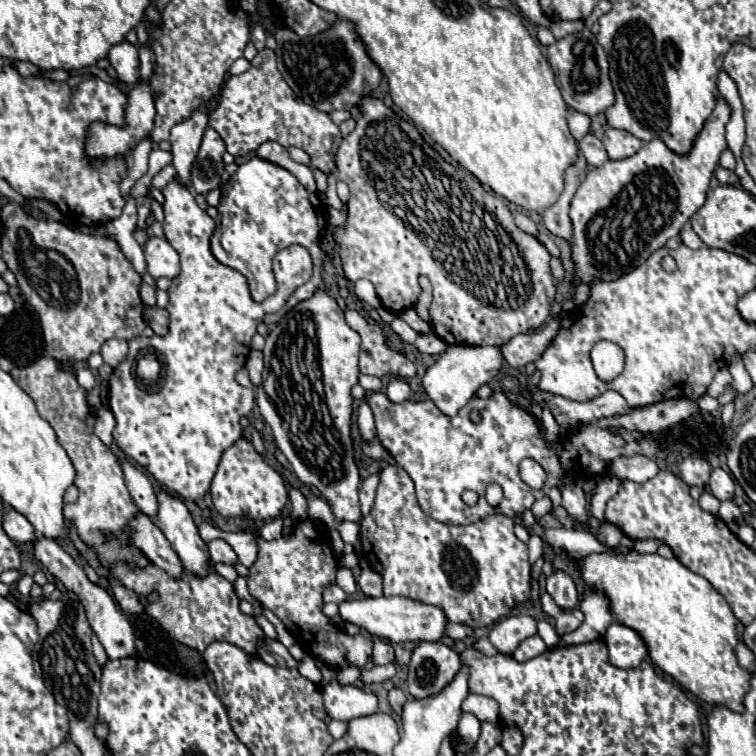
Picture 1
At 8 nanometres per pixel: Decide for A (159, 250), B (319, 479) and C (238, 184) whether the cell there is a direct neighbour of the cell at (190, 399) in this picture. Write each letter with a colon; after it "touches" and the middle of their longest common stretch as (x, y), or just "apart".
A: touches (178, 256)
B: touches (254, 396)
C: touches (248, 285)

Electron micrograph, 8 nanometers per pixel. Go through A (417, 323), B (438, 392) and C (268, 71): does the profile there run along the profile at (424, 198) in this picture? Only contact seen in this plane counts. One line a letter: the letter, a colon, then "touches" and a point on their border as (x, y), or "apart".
A: touches (405, 309)
B: touches (474, 345)
C: touches (335, 155)

